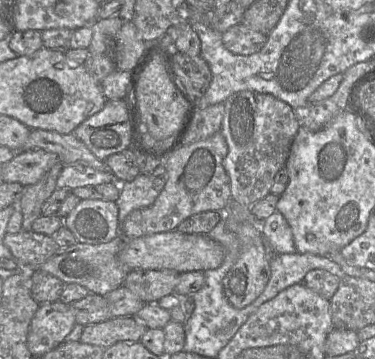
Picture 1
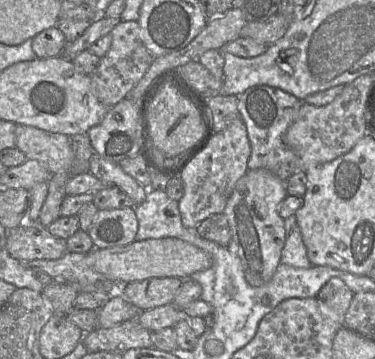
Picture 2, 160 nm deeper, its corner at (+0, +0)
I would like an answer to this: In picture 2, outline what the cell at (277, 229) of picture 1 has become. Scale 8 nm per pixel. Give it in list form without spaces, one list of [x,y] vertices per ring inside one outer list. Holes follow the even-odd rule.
[[[290,216],[286,218],[284,227],[285,245],[281,253],[281,263],[301,269],[312,267],[296,217]]]

